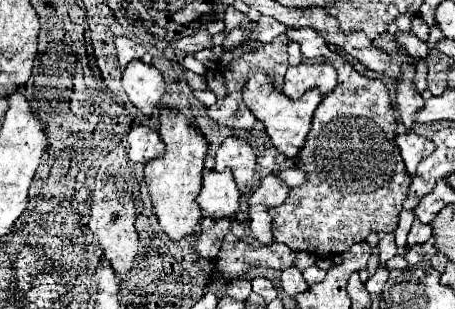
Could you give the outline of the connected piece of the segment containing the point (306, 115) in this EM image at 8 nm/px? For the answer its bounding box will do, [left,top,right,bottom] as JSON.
[244,89,322,159]

